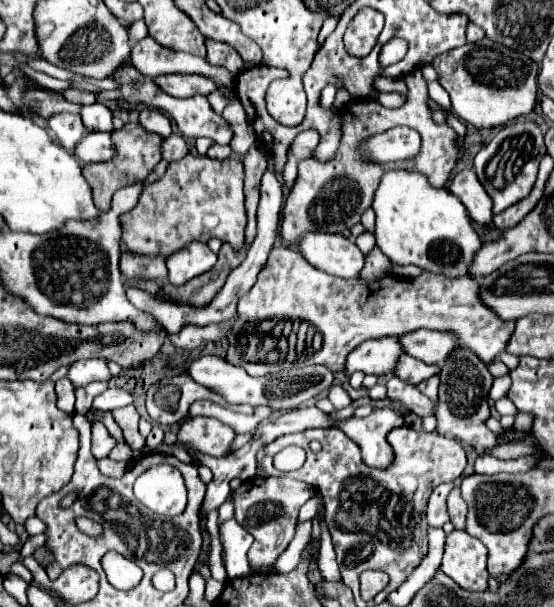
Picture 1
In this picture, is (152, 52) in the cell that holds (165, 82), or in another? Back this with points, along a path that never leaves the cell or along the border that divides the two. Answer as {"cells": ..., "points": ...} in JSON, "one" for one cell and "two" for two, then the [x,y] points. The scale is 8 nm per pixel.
{"cells":"two","points":[[154,80],[156,77],[159,77],[160,75],[169,74],[203,75],[205,78],[211,79],[216,84],[217,88]]}

